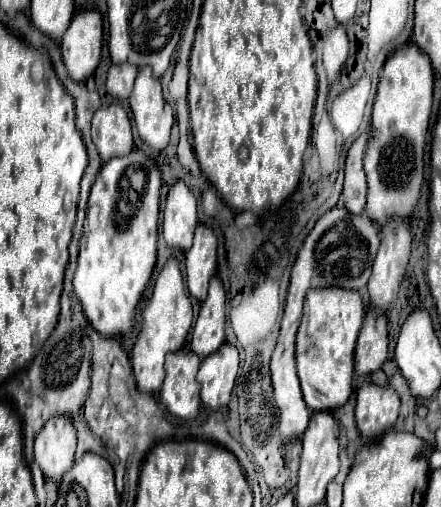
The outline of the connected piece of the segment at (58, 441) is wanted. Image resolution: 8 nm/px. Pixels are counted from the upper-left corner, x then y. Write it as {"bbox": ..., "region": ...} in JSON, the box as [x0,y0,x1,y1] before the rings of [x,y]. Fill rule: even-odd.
{"bbox":[35,417,77,481],"region":[[[51,417],[35,437],[35,461],[41,471],[59,481],[73,467],[77,431],[69,417]]]}

